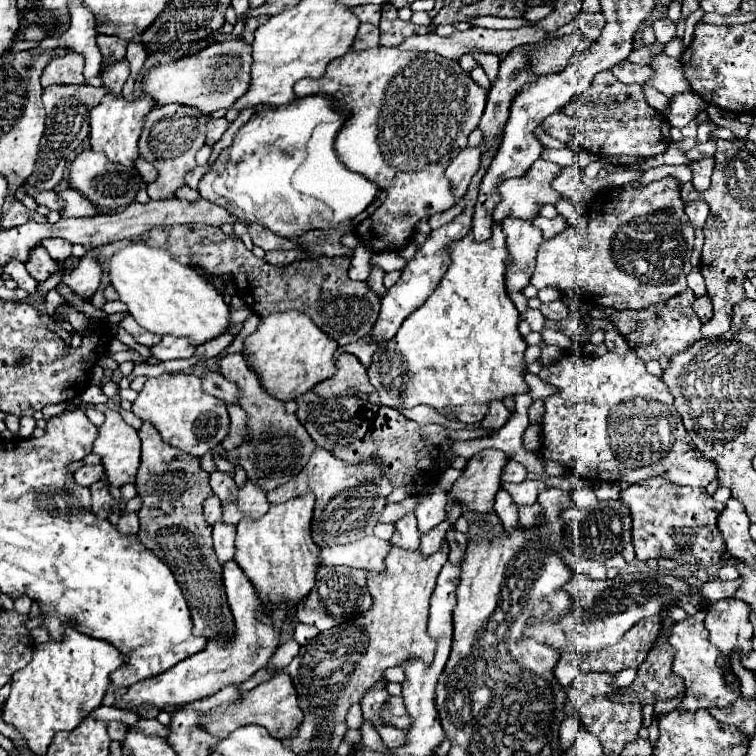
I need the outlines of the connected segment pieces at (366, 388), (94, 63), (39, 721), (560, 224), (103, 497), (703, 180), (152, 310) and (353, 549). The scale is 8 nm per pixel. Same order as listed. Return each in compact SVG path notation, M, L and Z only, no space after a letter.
M346 352L340 354L336 366L338 366L338 370L332 378L326 378L318 386L312 388L316 394L320 394L322 398L354 394L354 396L366 398L370 402L380 402L378 390L370 384L366 368L358 362L358 358L354 358L354 354L346 354Z
M74 6L70 10L70 28L54 38L44 38L40 42L42 52L54 50L58 46L64 46L68 50L78 50L86 58L84 66L84 78L90 80L94 76L100 76L100 66L102 66L102 54L96 46L96 30L94 30L94 18L90 18L90 10L82 10L82 6Z
M66 626L62 640L34 646L32 660L14 672L12 690L2 708L4 722L22 732L34 754L46 754L56 732L74 730L90 710L102 704L110 688L110 672L120 666L122 654L112 644Z
M561 215L553 219L537 216L533 220L533 225L541 230L544 240L553 238L568 227L566 219Z
M96 482L90 486L92 494L92 514L98 518L106 518L110 514L112 496L108 492L108 482Z
M702 158L698 162L690 162L688 164L690 172L692 172L692 186L698 192L704 192L710 186L710 176L712 176L712 168L714 168L714 158Z
M138 240L122 246L106 264L114 290L142 328L160 336L186 336L194 344L204 344L228 330L230 308L224 298L192 266L174 260L166 248L154 248Z
M364 536L356 542L320 548L320 560L328 566L350 566L364 570L384 570L384 558L388 554L390 542L376 536Z

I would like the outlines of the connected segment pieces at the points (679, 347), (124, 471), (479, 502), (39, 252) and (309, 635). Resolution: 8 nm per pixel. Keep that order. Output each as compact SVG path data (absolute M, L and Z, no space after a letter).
M688 288L686 292L678 294L676 298L670 298L666 302L648 306L644 310L626 310L626 312L614 312L610 320L614 322L616 330L626 338L632 350L638 352L642 360L658 360L658 356L672 356L676 352L686 350L692 342L702 338L702 322L696 316L694 308L694 292Z
M106 410L104 416L106 420L98 428L92 452L102 456L102 464L112 486L120 488L128 482L134 484L140 462L140 438L116 410Z
M494 448L474 454L468 460L464 474L454 482L450 490L450 504L456 500L474 512L490 512L508 458L508 454Z
M36 246L30 250L30 258L26 260L26 270L36 282L44 282L56 270L56 262L46 254L46 248Z
M298 622L296 628L294 628L294 640L296 640L300 646L306 644L306 642L310 642L316 634L318 634L318 630L316 630L314 626L310 626L310 624L302 624L302 622Z

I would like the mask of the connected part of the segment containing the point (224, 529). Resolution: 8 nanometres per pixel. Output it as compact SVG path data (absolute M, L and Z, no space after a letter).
M216 522L214 524L214 552L220 564L232 560L234 556L234 538L236 538L236 526L234 524L224 524Z

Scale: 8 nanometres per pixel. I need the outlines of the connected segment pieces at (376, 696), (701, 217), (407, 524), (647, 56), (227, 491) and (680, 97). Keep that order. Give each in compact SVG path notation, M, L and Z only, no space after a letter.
M376 682L372 684L364 696L362 696L362 714L364 718L368 718L372 724L380 724L380 708L382 704L388 700L388 692L384 688L384 682Z
M694 200L694 202L688 202L684 212L688 214L690 222L694 224L694 228L702 228L706 218L708 218L708 206L704 200Z
M408 512L400 520L396 520L394 526L396 526L396 532L394 532L392 540L390 540L392 544L402 546L402 548L410 548L410 550L414 550L414 548L420 546L420 536L422 534L420 534L420 530L416 526L414 512Z
M654 42L652 46L640 46L640 48L634 48L634 50L630 52L628 60L634 62L634 64L640 64L640 66L648 66L650 60L652 60L652 56L658 56L658 54L664 54L664 46L658 44L658 42Z
M220 470L210 472L210 486L212 486L214 494L216 494L222 502L232 502L232 500L236 498L238 486L236 486L234 478L232 478L228 472L220 472Z
M684 92L684 94L674 94L670 100L670 114L668 122L676 128L684 128L690 120L694 120L696 112L704 108L706 102L694 94L694 92Z

